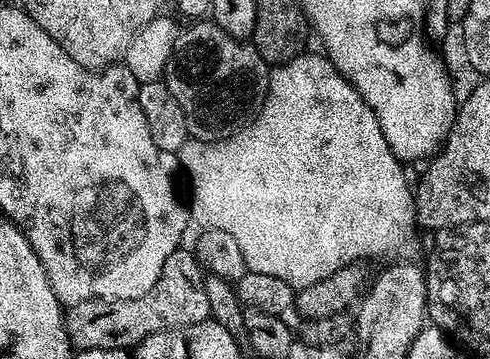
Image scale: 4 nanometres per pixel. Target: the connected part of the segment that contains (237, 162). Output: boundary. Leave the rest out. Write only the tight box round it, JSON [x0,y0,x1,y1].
[180,54,416,289]

